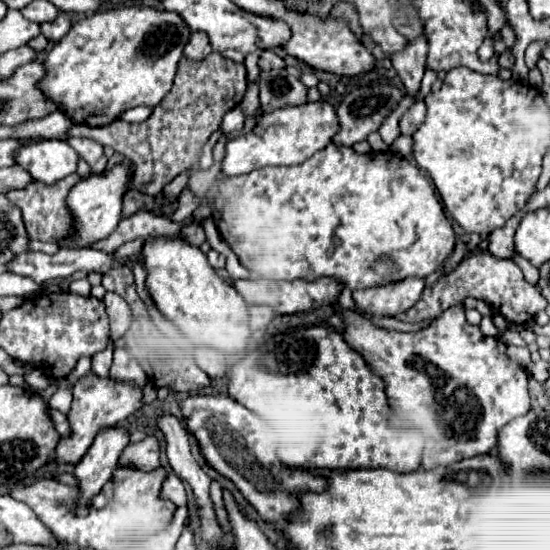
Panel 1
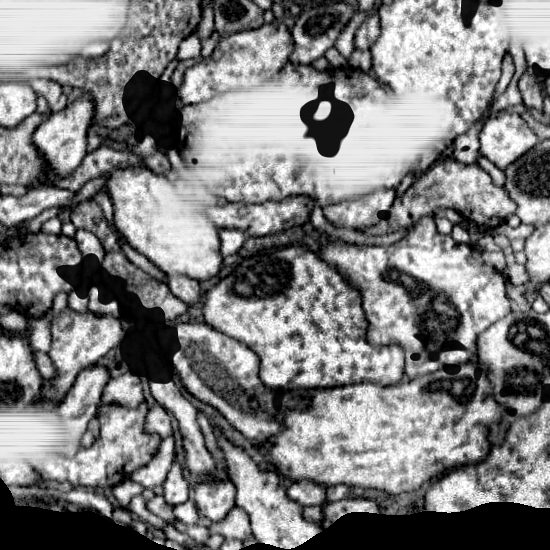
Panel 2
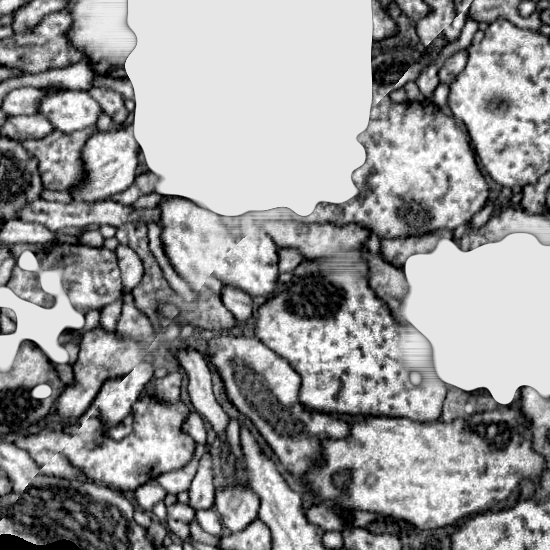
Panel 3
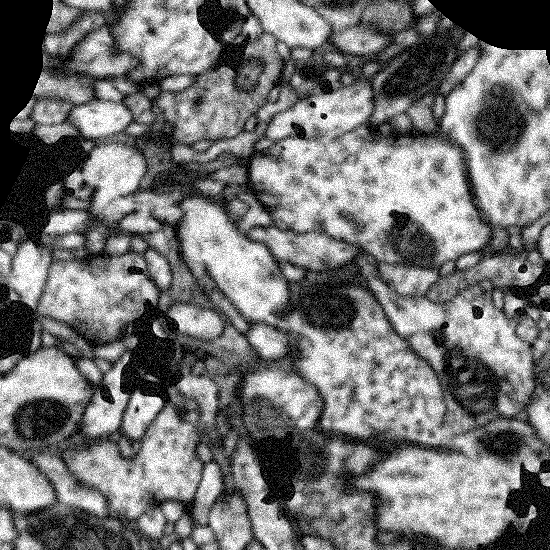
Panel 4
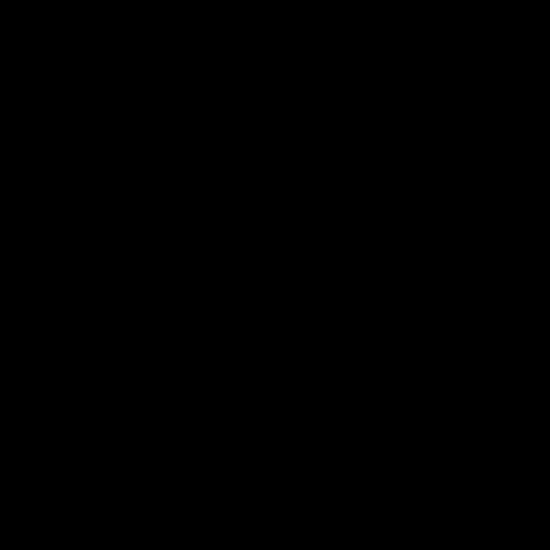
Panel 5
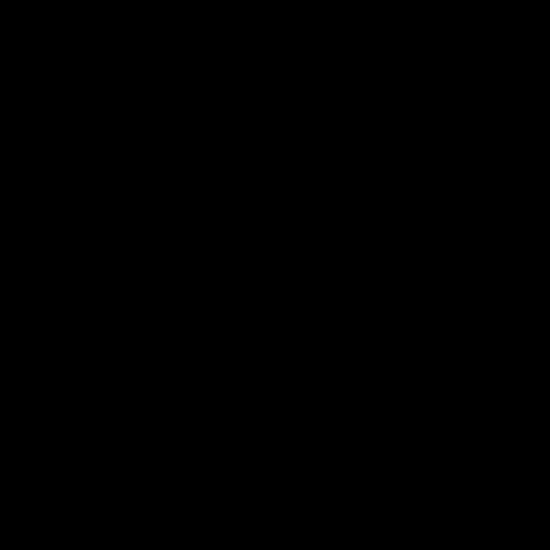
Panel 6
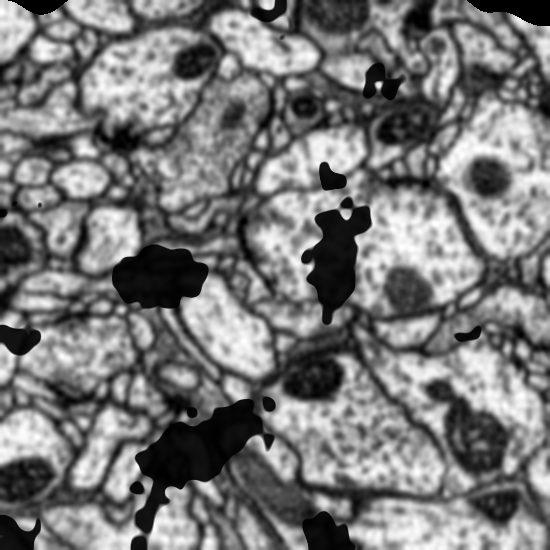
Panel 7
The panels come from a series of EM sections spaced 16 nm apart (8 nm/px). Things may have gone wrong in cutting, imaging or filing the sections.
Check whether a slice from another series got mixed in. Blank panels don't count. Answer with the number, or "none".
none

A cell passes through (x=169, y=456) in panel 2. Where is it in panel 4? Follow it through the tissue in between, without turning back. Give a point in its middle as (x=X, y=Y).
(x=173, y=510)

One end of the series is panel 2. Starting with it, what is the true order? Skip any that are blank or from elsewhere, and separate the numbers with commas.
2, 1, 3, 7, 4

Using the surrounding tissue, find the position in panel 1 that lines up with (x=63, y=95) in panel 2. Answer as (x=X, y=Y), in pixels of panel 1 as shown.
(x=103, y=158)

